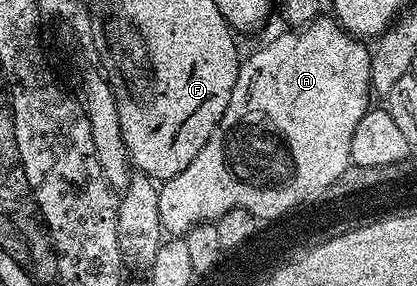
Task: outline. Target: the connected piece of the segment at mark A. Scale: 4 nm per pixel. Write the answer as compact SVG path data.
M318 17L313 23L306 24L305 27L296 29L284 29L277 39L269 41L265 47L260 47L252 56L245 58L240 65L238 81L234 81L234 93L230 93L230 101L226 105L226 113L222 121L214 129L210 141L202 145L202 153L182 169L174 177L163 180L158 187L158 217L160 226L169 236L183 237L187 235L191 227L196 227L199 223L210 223L221 219L225 213L235 207L246 209L251 215L255 215L261 220L275 220L279 218L284 211L284 207L301 206L307 204L313 197L319 196L332 183L338 181L343 173L350 166L350 141L354 137L354 129L358 129L358 121L370 109L368 95L372 91L372 82L370 81L370 65L372 64L372 51L367 42L361 41L357 36L348 34L335 18Z

